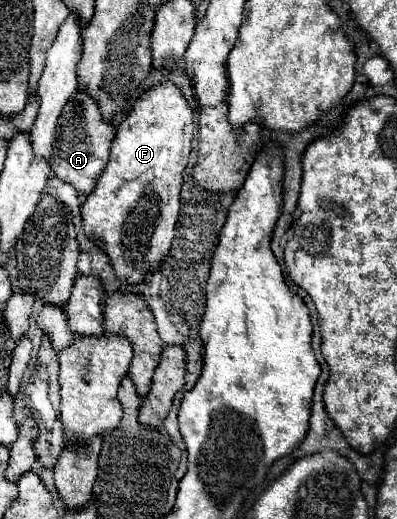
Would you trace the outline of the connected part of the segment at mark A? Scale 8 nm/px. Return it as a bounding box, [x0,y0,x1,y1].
[50,92,114,194]

